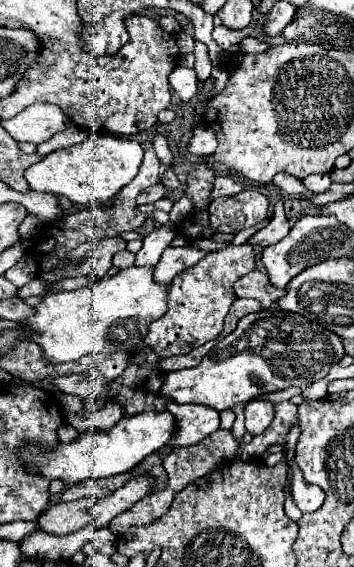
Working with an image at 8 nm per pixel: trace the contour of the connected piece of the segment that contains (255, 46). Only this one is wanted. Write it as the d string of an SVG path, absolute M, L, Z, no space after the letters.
M248 37L248 39L242 39L240 43L240 51L242 53L264 53L268 49L268 45L260 39L254 39L254 37Z

